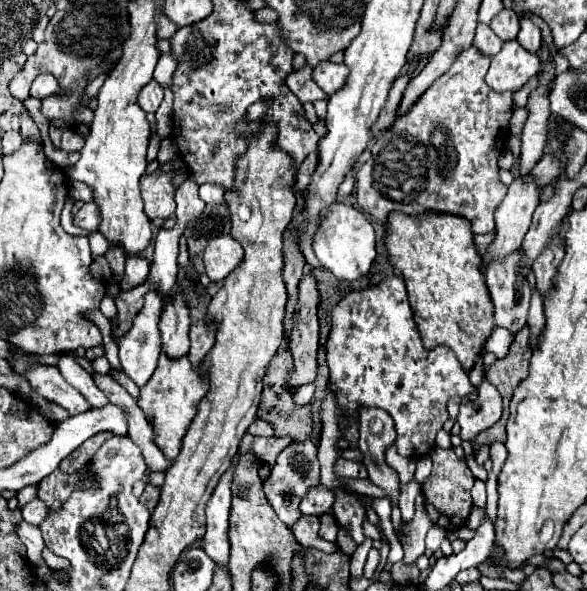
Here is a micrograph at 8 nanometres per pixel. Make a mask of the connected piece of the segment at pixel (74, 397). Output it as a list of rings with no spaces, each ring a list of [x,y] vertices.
[[[38,366],[38,368],[30,368],[24,378],[30,382],[30,386],[44,396],[46,400],[62,406],[64,410],[68,410],[70,416],[76,416],[80,412],[90,410],[92,406],[86,402],[86,398],[74,388],[70,386],[64,376],[60,374],[58,368],[46,368],[46,366]]]

